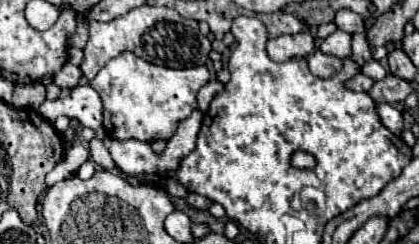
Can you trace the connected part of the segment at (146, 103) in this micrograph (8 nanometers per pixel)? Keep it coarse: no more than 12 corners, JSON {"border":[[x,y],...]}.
{"border":[[130,51],[90,81],[112,139],[168,141],[196,109],[206,65]]}

